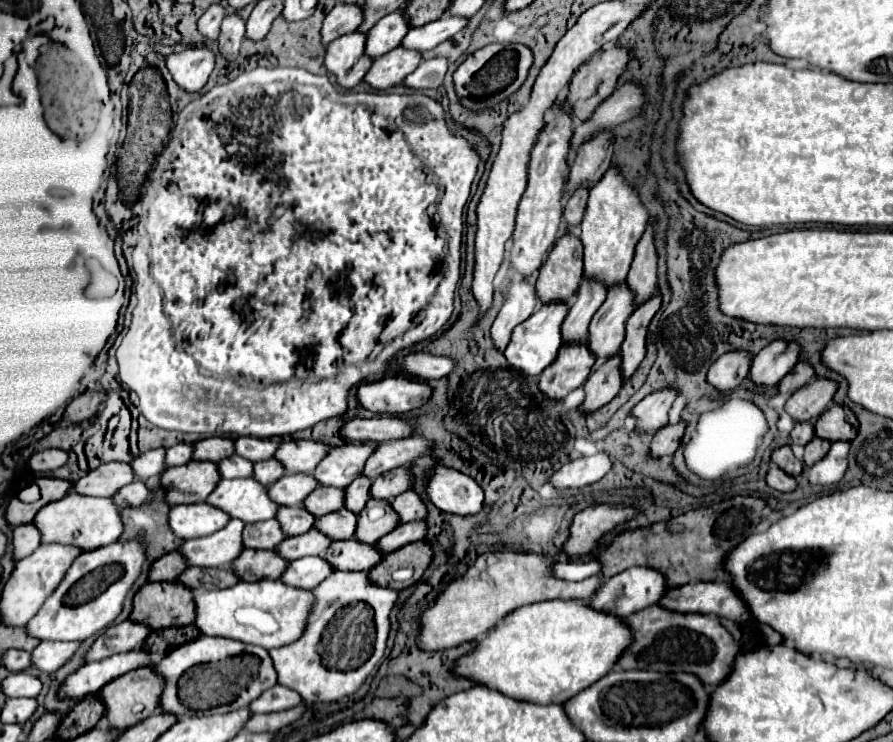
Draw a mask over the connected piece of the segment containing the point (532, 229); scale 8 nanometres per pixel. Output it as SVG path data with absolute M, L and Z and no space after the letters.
M564 93L558 97L556 105L546 115L544 133L538 135L536 147L532 149L532 159L528 167L528 187L522 195L516 229L512 235L512 249L510 249L510 267L520 273L524 279L536 273L546 255L550 253L552 245L556 243L556 233L562 221L562 193L564 193L564 171L568 169L566 155L568 155L568 139L572 135L572 115L564 111Z

